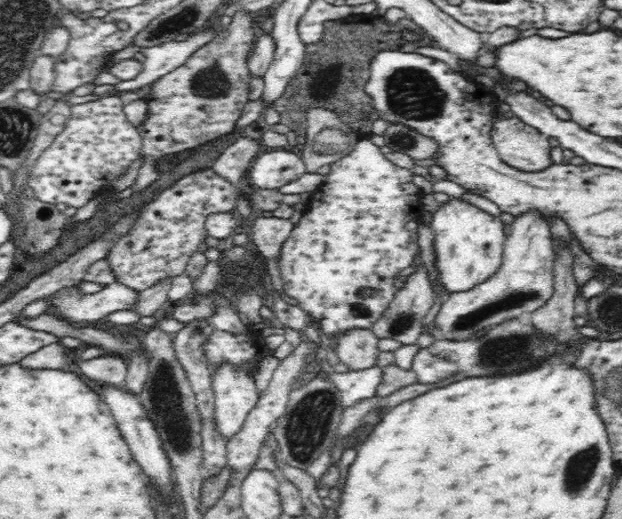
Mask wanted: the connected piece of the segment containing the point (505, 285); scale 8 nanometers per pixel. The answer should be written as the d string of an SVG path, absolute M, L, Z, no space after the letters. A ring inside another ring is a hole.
M536 207L526 208L513 216L510 231L502 242L500 265L496 271L470 289L444 296L435 318L439 337L458 342L468 340L484 325L495 326L515 318L519 313L533 312L550 297L553 245L549 220Z

